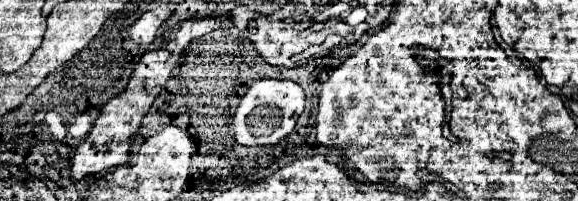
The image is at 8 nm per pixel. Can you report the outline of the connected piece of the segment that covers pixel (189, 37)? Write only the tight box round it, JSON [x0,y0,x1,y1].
[70,17,228,183]

